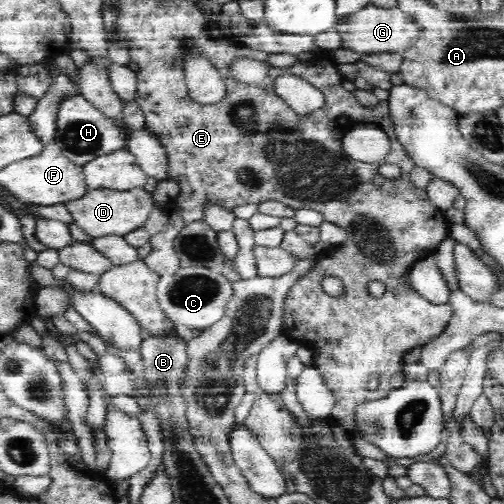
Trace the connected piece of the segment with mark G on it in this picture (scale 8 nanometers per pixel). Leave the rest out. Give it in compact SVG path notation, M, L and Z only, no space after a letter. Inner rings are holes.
M371 2L358 12L338 19L334 28L341 34L341 46L360 54L398 53L412 46L419 35L415 22L398 7L384 10Z

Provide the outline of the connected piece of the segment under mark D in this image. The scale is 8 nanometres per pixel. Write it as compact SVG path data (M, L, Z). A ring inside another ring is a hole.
M142 187L126 191L89 190L82 198L66 202L65 206L72 214L73 222L78 225L78 228L93 238L107 234L124 235L132 230L140 229L151 217L151 211L155 208L152 195Z

